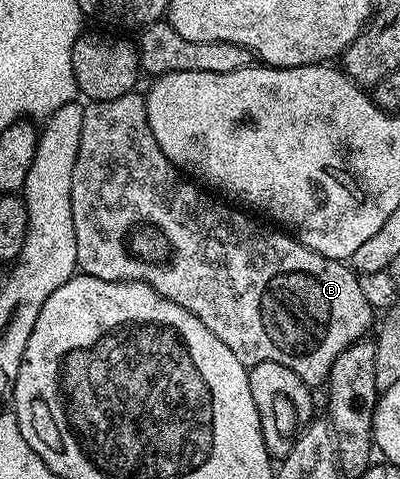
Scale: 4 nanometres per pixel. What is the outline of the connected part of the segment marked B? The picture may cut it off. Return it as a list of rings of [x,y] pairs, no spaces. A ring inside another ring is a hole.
[[[132,92],[119,96],[118,99],[103,100],[102,102],[90,101],[85,106],[83,136],[79,136],[79,156],[75,156],[75,172],[71,176],[71,216],[75,220],[75,256],[77,257],[78,271],[95,276],[99,280],[145,282],[151,288],[155,288],[155,292],[165,294],[167,300],[187,308],[187,312],[191,312],[195,316],[199,316],[199,320],[203,320],[203,324],[207,324],[207,328],[211,328],[211,332],[215,332],[215,336],[219,336],[219,340],[223,340],[223,344],[227,344],[227,348],[231,348],[231,353],[246,368],[260,362],[283,364],[283,368],[291,368],[291,372],[295,372],[299,376],[299,380],[303,380],[310,388],[317,388],[320,382],[322,385],[328,379],[339,354],[351,344],[362,341],[368,335],[365,333],[368,332],[369,325],[371,325],[370,330],[374,325],[375,308],[367,300],[367,296],[363,296],[360,277],[344,261],[328,258],[307,248],[288,232],[270,228],[268,225],[260,226],[259,223],[252,222],[248,218],[248,216],[250,217],[248,213],[242,212],[240,209],[232,210],[231,207],[224,206],[224,204],[229,204],[224,201],[216,202],[216,200],[221,201],[212,193],[202,189],[200,185],[190,181],[182,171],[171,164],[171,160],[167,160],[167,156],[163,156],[163,148],[159,148],[159,144],[155,144],[155,136],[151,136],[151,128],[147,124],[147,104],[144,93]],[[138,228],[152,228],[162,235],[164,245],[170,251],[173,249],[173,255],[169,258],[169,266],[161,267],[161,264],[144,261],[130,253],[127,249],[127,235]]]

